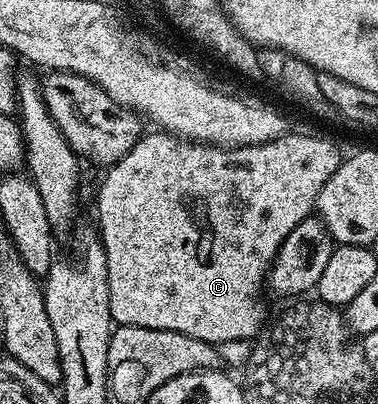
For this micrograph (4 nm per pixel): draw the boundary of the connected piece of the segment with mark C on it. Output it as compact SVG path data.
M169 132L143 133L138 143L105 171L102 183L98 186L98 226L102 229L100 241L106 253L108 268L108 292L110 293L110 316L118 326L139 326L140 328L156 328L168 332L180 332L192 336L196 340L204 340L215 344L222 342L242 342L245 338L257 339L267 325L266 306L258 299L262 290L262 282L267 281L270 267L274 265L274 257L284 240L296 224L315 213L318 198L323 188L332 180L338 167L344 161L344 154L338 151L334 142L326 138L317 138L314 134L281 134L276 140L256 144L255 146L210 146L207 142L191 142L189 138L180 138Z

